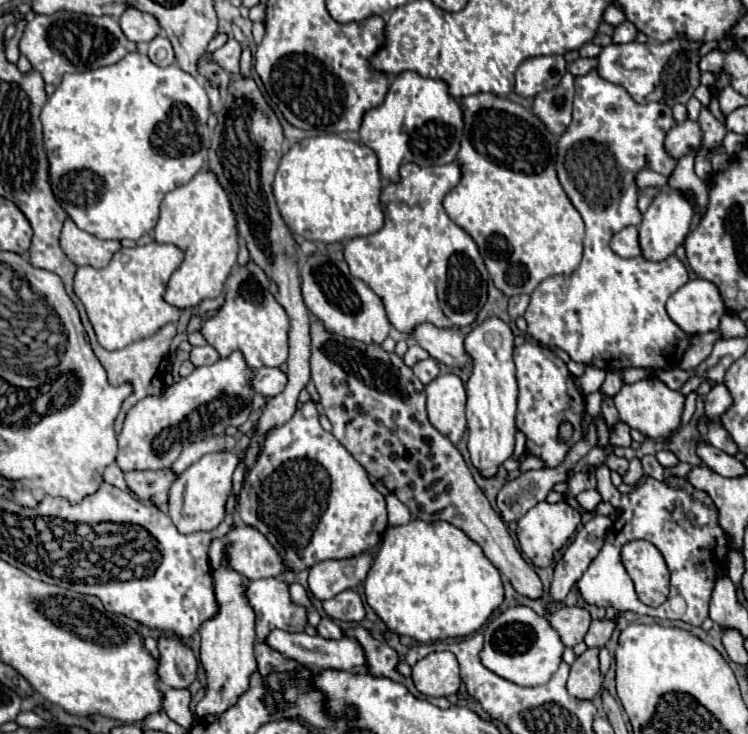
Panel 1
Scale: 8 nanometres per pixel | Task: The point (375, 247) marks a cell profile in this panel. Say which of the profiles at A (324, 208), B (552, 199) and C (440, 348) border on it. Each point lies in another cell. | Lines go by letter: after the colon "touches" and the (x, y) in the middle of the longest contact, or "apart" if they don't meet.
A: touches (383, 216)
B: touches (463, 228)
C: touches (433, 326)

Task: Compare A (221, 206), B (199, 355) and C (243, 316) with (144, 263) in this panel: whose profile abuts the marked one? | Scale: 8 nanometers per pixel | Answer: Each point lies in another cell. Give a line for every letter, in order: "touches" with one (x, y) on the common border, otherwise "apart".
A: touches (172, 272)
B: apart
C: apart

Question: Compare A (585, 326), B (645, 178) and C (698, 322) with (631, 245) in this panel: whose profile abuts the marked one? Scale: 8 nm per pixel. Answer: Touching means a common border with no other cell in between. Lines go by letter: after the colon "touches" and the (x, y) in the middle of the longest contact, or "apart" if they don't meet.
A: touches (615, 252)
B: apart
C: apart

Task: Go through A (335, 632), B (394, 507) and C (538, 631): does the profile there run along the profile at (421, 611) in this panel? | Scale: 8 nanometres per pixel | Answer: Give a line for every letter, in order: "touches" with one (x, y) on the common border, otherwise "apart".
A: apart
B: touches (401, 524)
C: touches (487, 619)

